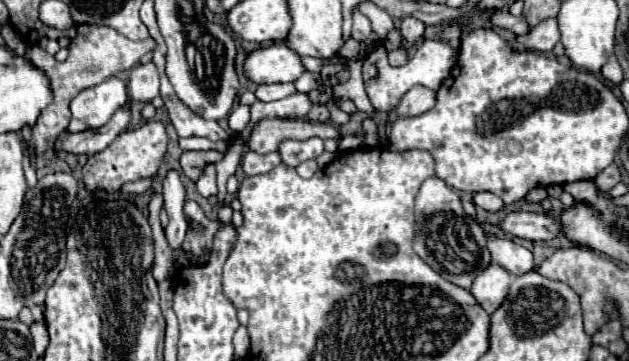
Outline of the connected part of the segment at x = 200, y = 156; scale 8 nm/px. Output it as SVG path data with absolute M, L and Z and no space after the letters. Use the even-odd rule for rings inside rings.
M185 151L181 155L181 169L189 179L197 181L205 165L219 163L221 159L223 159L223 153L217 153L217 151Z

